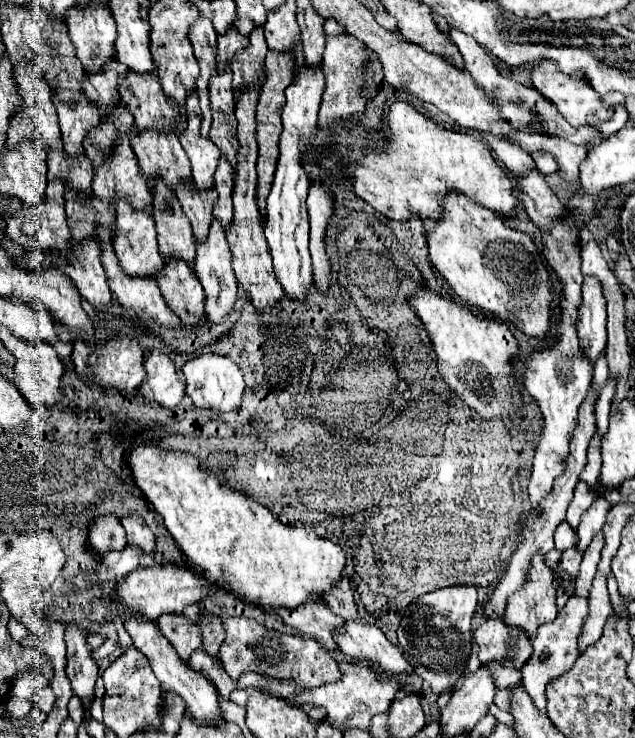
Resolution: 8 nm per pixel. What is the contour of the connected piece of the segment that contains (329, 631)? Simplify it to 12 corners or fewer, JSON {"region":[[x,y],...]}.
{"region":[[305,602],[277,614],[295,632],[335,652],[343,618],[325,602]]}

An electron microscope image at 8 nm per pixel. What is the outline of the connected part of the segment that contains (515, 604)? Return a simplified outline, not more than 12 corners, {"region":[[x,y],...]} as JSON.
{"region":[[541,556],[509,596],[505,622],[535,640],[557,616],[553,572]]}

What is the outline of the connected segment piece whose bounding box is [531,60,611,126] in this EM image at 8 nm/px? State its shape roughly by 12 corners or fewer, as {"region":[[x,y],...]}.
{"region":[[541,60],[531,84],[573,126],[611,118],[581,74]]}

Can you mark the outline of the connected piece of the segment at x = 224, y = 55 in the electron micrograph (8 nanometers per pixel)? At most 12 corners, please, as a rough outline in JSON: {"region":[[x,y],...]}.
{"region":[[231,26],[219,36],[217,68],[223,72],[249,40]]}

